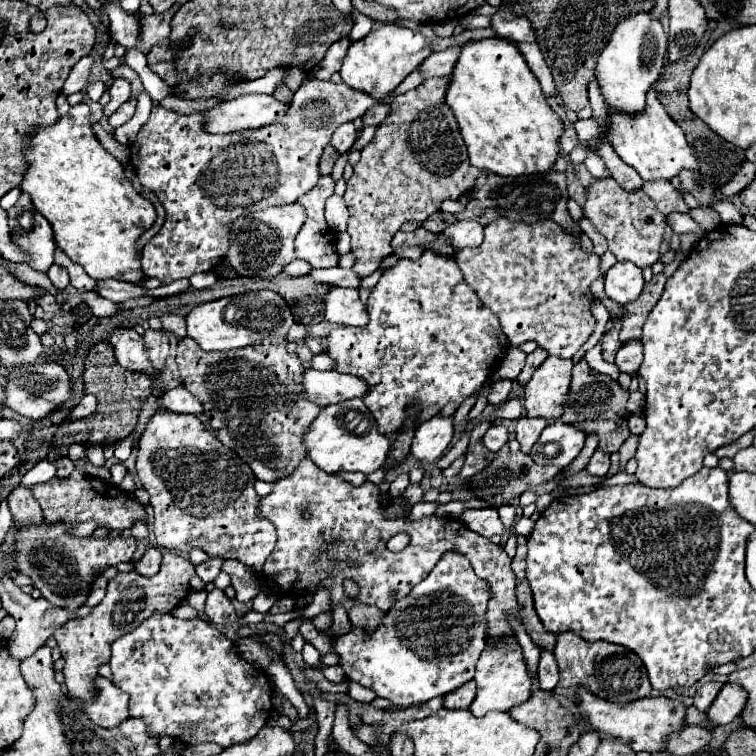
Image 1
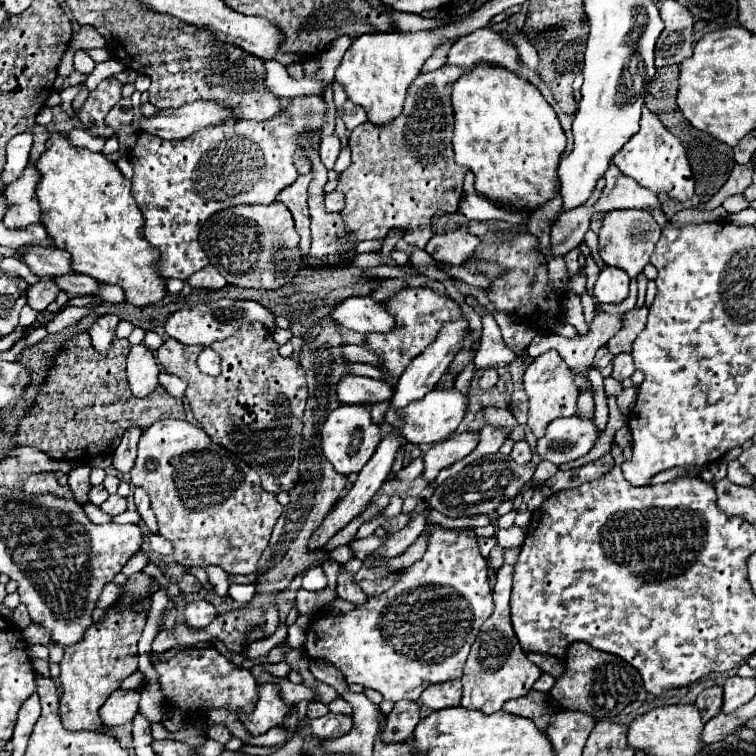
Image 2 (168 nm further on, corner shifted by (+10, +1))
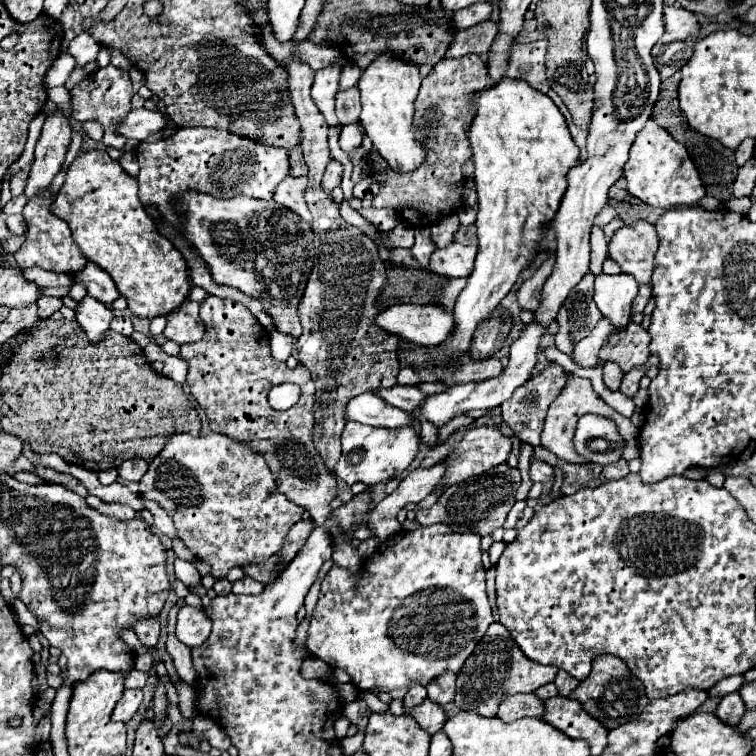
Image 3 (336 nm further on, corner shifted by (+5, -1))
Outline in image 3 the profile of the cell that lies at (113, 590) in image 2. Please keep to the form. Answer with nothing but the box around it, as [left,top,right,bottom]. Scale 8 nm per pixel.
[133,615,161,647]

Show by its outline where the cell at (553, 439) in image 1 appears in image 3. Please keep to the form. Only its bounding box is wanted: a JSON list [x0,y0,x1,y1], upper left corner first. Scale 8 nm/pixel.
[573,415,625,463]

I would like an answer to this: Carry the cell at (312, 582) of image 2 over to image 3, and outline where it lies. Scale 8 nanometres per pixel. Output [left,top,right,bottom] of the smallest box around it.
[307,523,493,699]

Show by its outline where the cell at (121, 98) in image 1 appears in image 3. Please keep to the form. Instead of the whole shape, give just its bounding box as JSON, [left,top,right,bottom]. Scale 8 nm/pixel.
[71,65,133,149]

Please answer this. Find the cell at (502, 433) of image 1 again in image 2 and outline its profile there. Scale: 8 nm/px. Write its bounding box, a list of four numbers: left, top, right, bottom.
[424,431,478,483]

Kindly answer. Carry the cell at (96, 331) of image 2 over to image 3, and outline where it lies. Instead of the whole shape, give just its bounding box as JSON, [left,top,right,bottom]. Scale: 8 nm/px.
[75,297,115,343]

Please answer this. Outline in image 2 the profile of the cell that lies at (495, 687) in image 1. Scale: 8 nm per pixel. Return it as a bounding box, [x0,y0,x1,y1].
[460,547,542,715]

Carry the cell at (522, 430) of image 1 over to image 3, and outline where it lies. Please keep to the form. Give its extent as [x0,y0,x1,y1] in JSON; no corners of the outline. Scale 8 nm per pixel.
[529,459,553,481]

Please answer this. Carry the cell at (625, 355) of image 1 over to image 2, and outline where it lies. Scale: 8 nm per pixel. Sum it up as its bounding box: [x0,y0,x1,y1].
[612,353,636,381]

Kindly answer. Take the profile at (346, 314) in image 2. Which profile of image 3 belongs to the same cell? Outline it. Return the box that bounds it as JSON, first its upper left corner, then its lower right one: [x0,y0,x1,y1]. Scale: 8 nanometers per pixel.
[375,305,453,347]

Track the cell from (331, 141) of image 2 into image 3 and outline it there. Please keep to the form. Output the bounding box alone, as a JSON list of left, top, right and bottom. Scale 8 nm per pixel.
[323,159,343,193]

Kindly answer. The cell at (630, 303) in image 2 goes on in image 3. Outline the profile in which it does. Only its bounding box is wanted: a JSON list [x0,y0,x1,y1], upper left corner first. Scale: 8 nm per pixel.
[541,371,639,463]

